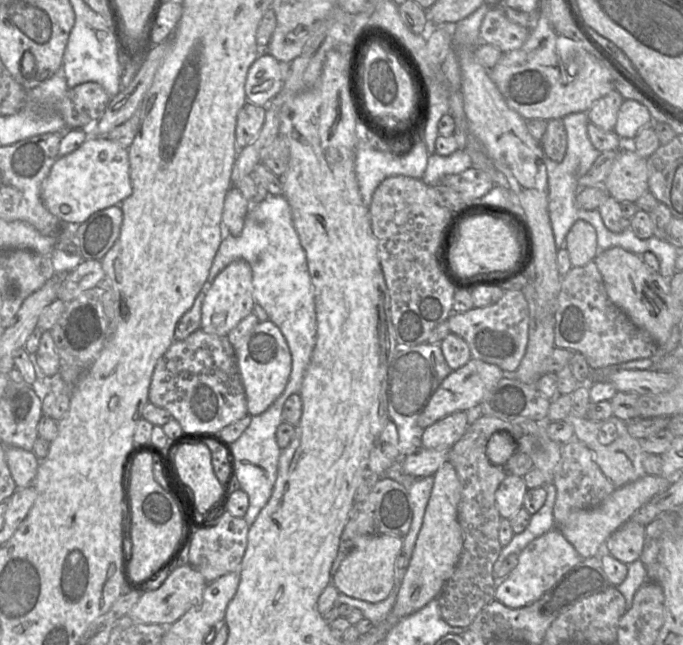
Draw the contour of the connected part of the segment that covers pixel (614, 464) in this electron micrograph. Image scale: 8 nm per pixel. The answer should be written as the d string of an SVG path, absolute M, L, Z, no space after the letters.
M570 413L565 419L574 428L574 439L583 442L593 453L603 474L614 484L615 489L634 482L645 476L643 459L647 453L643 451L637 439L630 436L626 422L617 417L604 421L593 421L586 417L578 417Z

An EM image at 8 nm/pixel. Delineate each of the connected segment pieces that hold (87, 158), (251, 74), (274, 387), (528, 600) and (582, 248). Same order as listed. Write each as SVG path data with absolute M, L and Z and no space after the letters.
M90 136L73 152L58 156L41 184L44 206L66 224L81 224L93 213L121 204L131 194L128 148L103 136Z
M261 52L248 70L245 93L248 102L257 106L266 107L282 90L288 77L290 63L280 62L268 52Z
M270 320L259 322L233 345L248 414L263 413L284 391L292 368L288 344L280 329Z
M553 528L531 541L519 554L517 566L496 586L495 599L509 608L520 608L537 601L582 558L559 529Z
M577 220L567 234L564 247L568 250L572 267L594 261L598 255L596 229L585 220Z

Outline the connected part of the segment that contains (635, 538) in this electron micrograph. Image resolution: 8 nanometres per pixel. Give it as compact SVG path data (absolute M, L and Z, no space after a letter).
M628 520L608 537L604 550L628 565L639 559L644 547L645 535L643 524Z

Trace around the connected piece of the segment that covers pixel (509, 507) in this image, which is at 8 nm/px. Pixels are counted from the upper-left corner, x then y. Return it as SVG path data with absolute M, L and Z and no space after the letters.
M508 474L495 494L496 508L502 518L510 519L523 507L528 488L523 477Z

